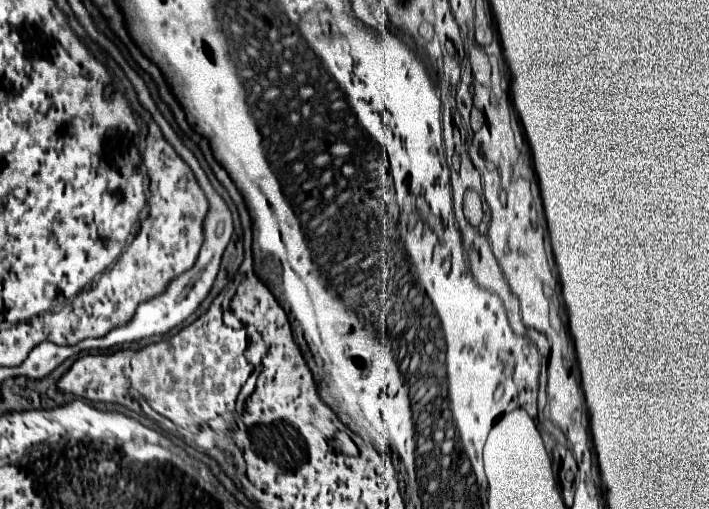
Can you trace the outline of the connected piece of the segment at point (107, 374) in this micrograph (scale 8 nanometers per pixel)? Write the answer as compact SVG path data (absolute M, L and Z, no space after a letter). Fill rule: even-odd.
M222 295L214 299L208 315L202 315L168 341L148 345L140 351L126 349L112 355L80 357L58 381L58 389L90 401L122 403L122 395L128 395L130 387L134 387L154 411L168 417L176 425L188 427L190 431L198 431L200 423L208 421L210 403L214 407L214 417L224 413L235 414L238 393L252 373L252 367L244 357L248 333L246 329L234 329L224 324L220 303ZM230 365L238 369L228 371L226 367ZM232 373L240 377L240 385L232 385ZM176 377L184 381L184 385L180 385L180 393L188 393L188 401L184 401L184 397L176 397Z

